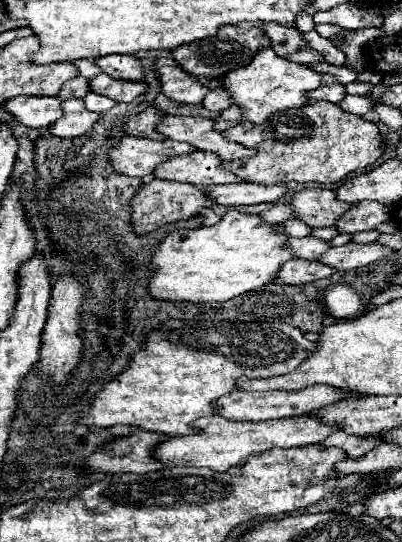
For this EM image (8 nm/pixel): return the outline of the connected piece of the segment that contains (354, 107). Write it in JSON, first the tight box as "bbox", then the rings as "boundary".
{"bbox":[338,95,374,119],"boundary":[[[346,95],[340,103],[338,103],[344,111],[348,113],[356,113],[364,119],[372,119],[374,113],[372,113],[372,103],[368,97],[362,97],[362,95]]]}

